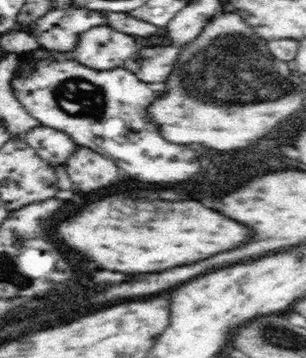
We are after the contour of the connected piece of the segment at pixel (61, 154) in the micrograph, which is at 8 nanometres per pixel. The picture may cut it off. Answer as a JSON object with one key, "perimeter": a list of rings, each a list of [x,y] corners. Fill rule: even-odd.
{"perimeter":[[[40,126],[32,128],[26,134],[20,134],[18,138],[28,147],[34,148],[38,152],[38,156],[42,156],[43,160],[54,162],[54,164],[66,164],[66,160],[72,156],[72,152],[76,152],[78,145],[65,132],[58,132],[55,128]]]}

